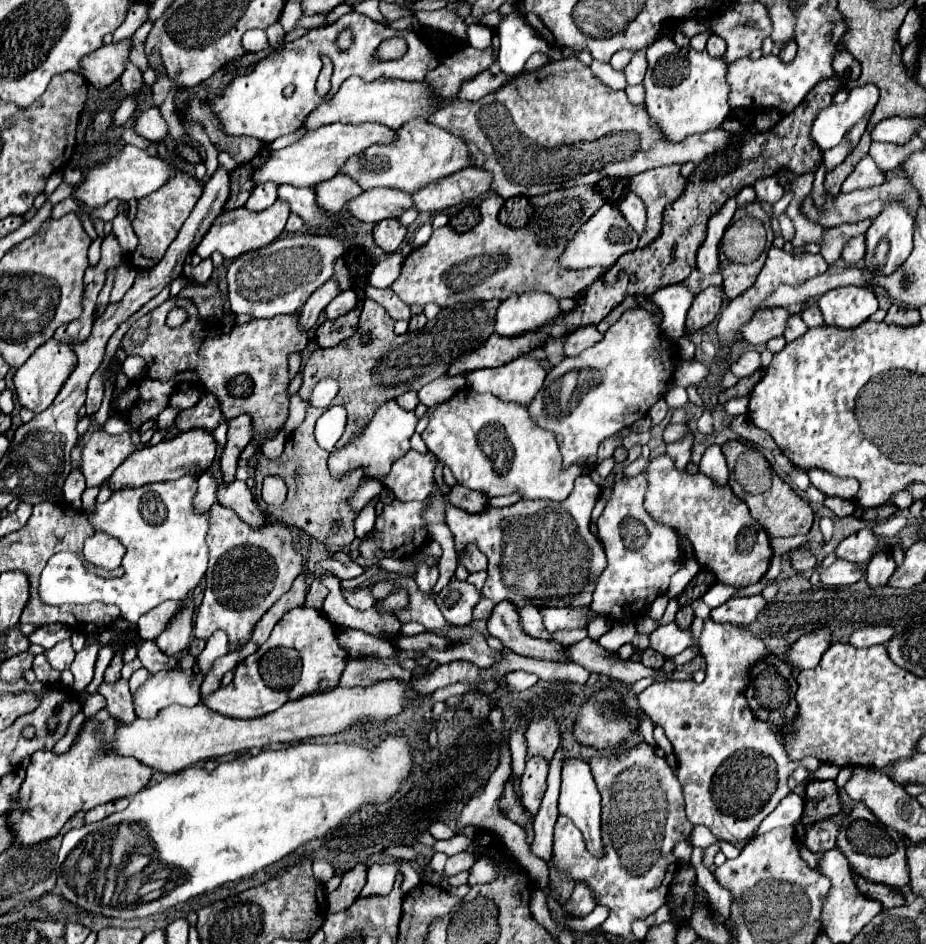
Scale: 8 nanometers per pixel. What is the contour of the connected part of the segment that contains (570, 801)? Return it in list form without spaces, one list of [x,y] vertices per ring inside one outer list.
[[[567,760],[563,764],[563,782],[561,782],[561,796],[559,796],[559,812],[573,820],[573,824],[583,832],[583,840],[587,850],[593,856],[605,856],[605,844],[601,840],[601,796],[597,792],[593,774],[589,764],[583,760]]]

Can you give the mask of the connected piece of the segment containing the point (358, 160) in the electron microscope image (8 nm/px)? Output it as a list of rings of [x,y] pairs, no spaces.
[[[413,118],[407,124],[403,124],[403,128],[397,130],[397,140],[393,140],[391,144],[369,146],[361,154],[351,156],[339,172],[353,178],[363,190],[383,186],[413,194],[425,184],[439,180],[447,174],[459,172],[467,166],[473,164],[467,146],[463,146],[463,140],[459,140],[459,136],[445,132],[443,128],[437,128],[433,124],[427,124],[427,120],[423,118]]]

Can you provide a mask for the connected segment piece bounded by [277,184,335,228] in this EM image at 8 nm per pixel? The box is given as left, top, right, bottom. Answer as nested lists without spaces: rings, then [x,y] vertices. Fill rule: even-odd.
[[[279,186],[277,188],[277,198],[289,202],[291,210],[299,214],[307,226],[317,228],[317,226],[335,226],[335,222],[327,216],[327,212],[319,210],[315,204],[315,192],[313,188],[297,188],[297,186]]]

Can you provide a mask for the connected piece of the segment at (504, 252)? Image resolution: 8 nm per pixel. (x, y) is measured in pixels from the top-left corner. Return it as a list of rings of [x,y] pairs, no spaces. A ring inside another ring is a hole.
[[[573,186],[533,196],[529,202],[533,206],[533,216],[527,226],[511,228],[497,220],[505,200],[501,196],[485,198],[481,202],[481,220],[477,226],[463,234],[455,232],[451,226],[435,230],[425,246],[407,256],[401,276],[391,284],[391,290],[409,306],[435,302],[441,308],[467,300],[505,300],[513,292],[521,294],[529,290],[547,292],[555,298],[577,298],[581,290],[591,286],[605,270],[599,266],[581,272],[567,270],[559,264],[559,256],[583,222],[607,200],[593,186]],[[553,288],[557,292],[553,292]]]

